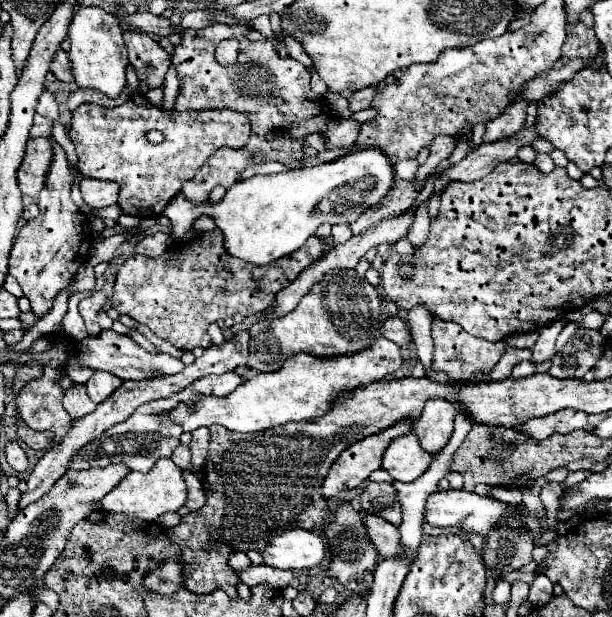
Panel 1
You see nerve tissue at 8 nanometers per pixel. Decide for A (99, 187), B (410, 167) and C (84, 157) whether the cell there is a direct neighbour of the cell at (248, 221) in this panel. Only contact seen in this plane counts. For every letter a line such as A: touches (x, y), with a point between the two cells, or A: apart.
A: apart
B: touches (395, 170)
C: touches (171, 200)

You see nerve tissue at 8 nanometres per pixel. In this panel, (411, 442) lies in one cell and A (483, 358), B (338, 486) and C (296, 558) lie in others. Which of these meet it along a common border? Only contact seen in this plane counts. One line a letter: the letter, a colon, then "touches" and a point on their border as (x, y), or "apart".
A: apart
B: touches (389, 445)
C: apart

